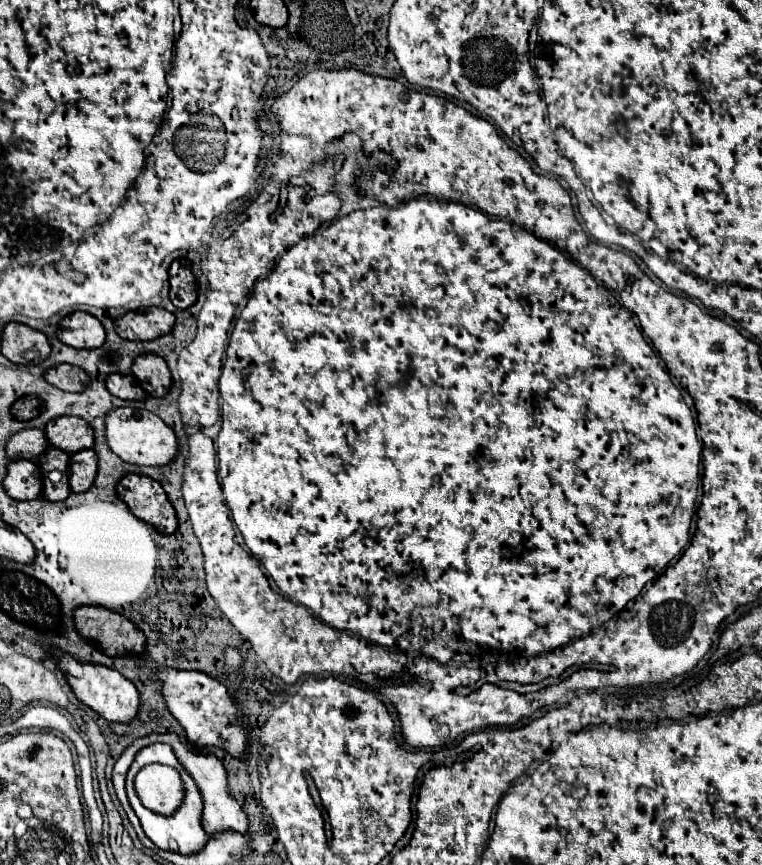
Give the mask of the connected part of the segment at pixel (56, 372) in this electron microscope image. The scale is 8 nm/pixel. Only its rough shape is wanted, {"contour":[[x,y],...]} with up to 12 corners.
{"contour":[[73,364],[45,370],[45,380],[59,390],[81,392],[89,376]]}

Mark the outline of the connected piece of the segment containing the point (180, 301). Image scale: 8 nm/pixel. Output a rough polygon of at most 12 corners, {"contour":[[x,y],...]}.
{"contour":[[175,260],[169,268],[169,298],[175,308],[197,300],[189,266]]}

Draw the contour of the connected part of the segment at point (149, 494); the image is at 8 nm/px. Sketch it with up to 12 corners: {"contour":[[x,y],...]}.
{"contour":[[125,474],[117,496],[143,522],[175,532],[177,516],[161,484]]}

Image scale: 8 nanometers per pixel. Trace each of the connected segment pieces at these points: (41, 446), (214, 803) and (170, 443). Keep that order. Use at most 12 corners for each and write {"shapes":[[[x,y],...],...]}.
{"shapes":[[[43,430],[13,434],[5,452],[9,460],[33,460],[49,448]],[[195,780],[205,832],[247,832],[223,780]],[[113,408],[107,446],[137,466],[175,458],[175,432],[153,412]]]}

